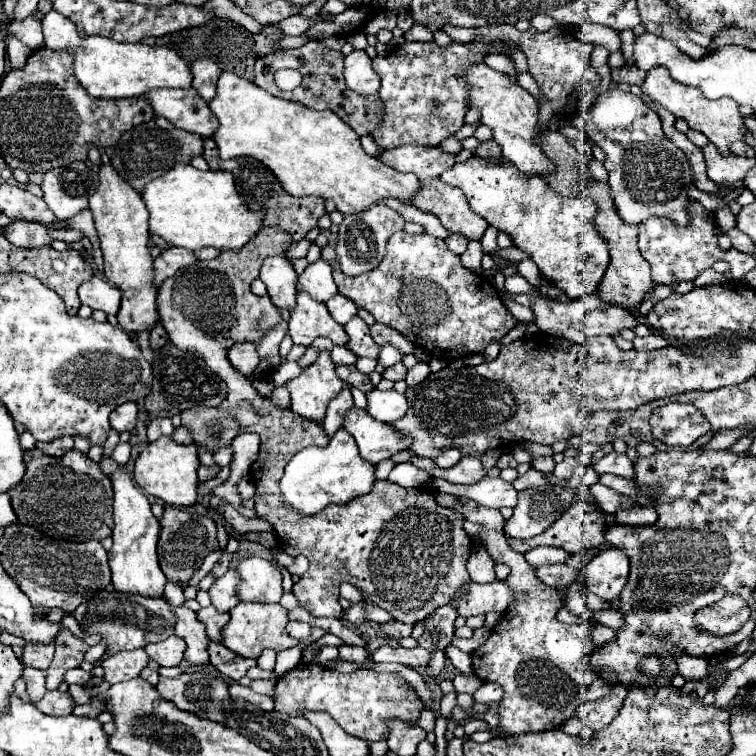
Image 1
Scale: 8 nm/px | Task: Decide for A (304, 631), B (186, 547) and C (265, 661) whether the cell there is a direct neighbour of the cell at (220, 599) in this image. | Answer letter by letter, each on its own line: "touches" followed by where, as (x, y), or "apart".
A: apart
B: apart
C: apart

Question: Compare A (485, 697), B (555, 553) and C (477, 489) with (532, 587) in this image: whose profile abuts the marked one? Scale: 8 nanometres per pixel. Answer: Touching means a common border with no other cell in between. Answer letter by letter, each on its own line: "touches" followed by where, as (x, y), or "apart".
A: touches (499, 686)
B: touches (527, 561)
C: touches (467, 498)

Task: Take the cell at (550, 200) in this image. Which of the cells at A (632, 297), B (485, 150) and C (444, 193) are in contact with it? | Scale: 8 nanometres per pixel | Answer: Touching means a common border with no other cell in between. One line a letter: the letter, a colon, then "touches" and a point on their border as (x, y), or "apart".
A: touches (600, 237)
B: touches (485, 159)
C: touches (463, 194)

